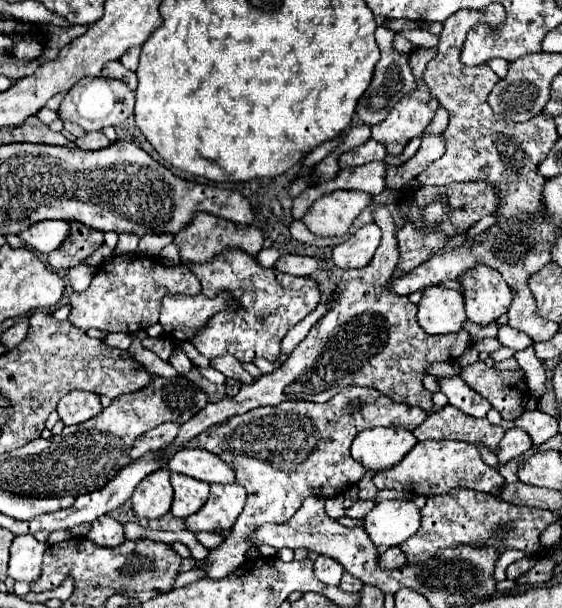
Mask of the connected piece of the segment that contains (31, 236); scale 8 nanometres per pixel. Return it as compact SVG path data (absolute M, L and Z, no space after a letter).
M44 220L38 224L32 224L28 230L20 234L20 238L26 242L30 250L36 252L52 252L62 246L62 242L70 234L70 224L62 220Z

